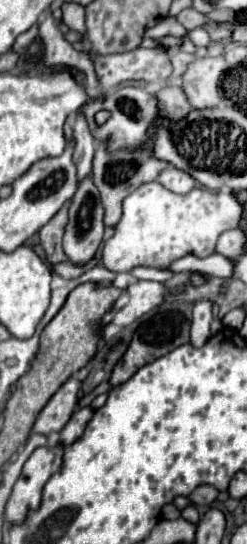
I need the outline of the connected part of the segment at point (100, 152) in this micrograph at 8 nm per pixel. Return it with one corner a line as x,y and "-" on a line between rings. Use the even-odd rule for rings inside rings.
100,143
94,155
94,167
92,167
92,181
100,191
100,201
104,207
104,225
106,227
116,227
116,223
122,217
122,199
126,195
130,195
130,191
134,191
136,187
140,187
142,183
154,181
158,177
158,173
166,167
168,163
162,163
160,159
154,159
150,155
150,143
144,145
144,149
138,149
136,153
132,151
114,151
108,153
106,145

